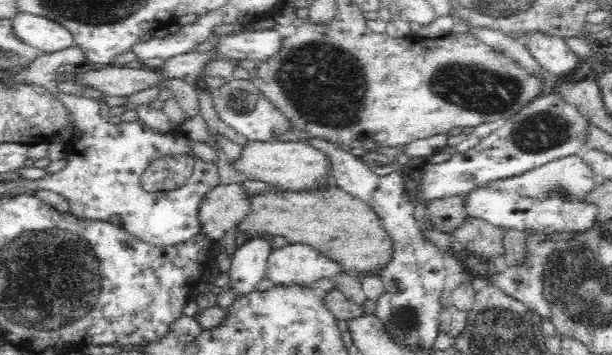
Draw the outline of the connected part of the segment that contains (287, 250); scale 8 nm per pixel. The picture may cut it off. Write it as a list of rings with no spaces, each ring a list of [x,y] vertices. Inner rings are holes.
[[[286,244],[270,254],[265,273],[278,286],[311,286],[320,278],[332,279],[343,271],[334,260],[310,246]]]

